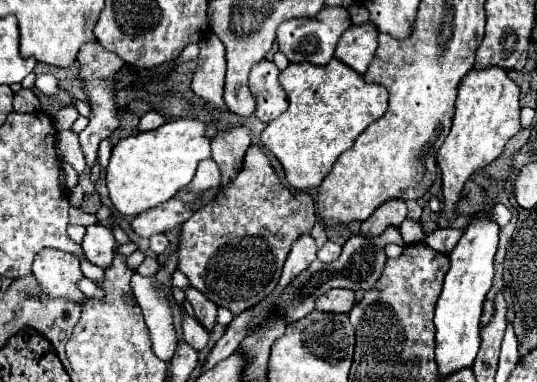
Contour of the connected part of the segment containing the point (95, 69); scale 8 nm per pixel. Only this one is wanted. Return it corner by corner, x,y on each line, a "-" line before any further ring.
93,42
93,44
85,44
79,54
79,64
81,64
81,72
79,76
85,80
85,92
89,96
89,106
91,106
91,116
89,116
89,126
79,134
79,144
81,144
81,150
85,154
85,160
87,160
87,166
93,166
95,158
97,158
97,148
99,148
99,142
109,138
109,134
119,126
119,120
117,120
117,108
115,108
115,96
113,96
113,78
117,74
117,70
123,68
123,62
119,56
103,50
99,46
99,42

